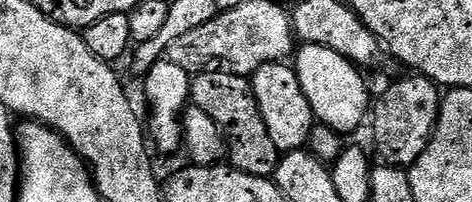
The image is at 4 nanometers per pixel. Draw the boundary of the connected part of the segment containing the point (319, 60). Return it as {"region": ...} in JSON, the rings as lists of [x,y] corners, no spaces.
{"region":[[[307,43],[302,48],[294,54],[296,57],[295,61],[293,60],[293,68],[301,79],[301,91],[305,91],[309,107],[313,107],[316,122],[333,127],[333,131],[344,135],[350,135],[354,129],[361,128],[363,120],[366,117],[368,120],[369,110],[373,105],[373,93],[371,97],[366,79],[359,74],[362,73],[360,66],[329,47]]]}

